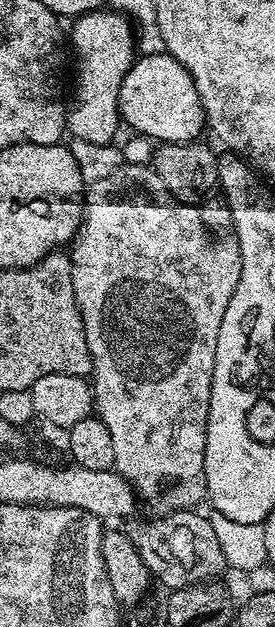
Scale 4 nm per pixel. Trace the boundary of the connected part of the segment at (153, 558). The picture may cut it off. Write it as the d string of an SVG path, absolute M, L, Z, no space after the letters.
M177 509L173 515L164 519L155 519L152 523L126 524L127 536L133 541L141 561L156 580L159 579L171 591L179 591L182 587L194 587L197 583L206 583L219 577L225 571L227 562L221 553L221 541L217 541L217 533L213 533L213 525L206 514L198 515L195 509Z

